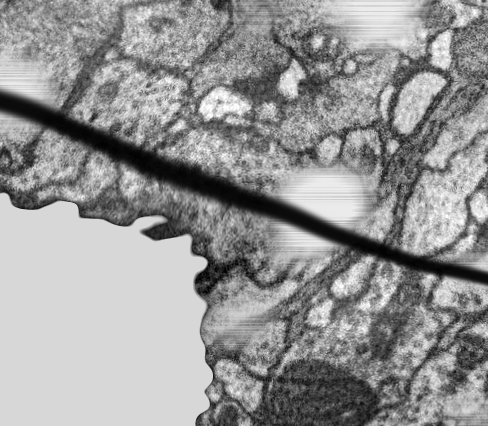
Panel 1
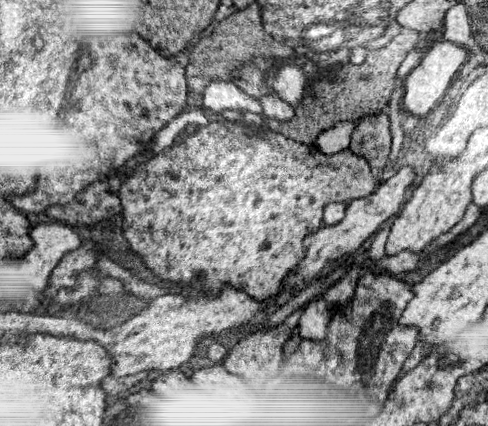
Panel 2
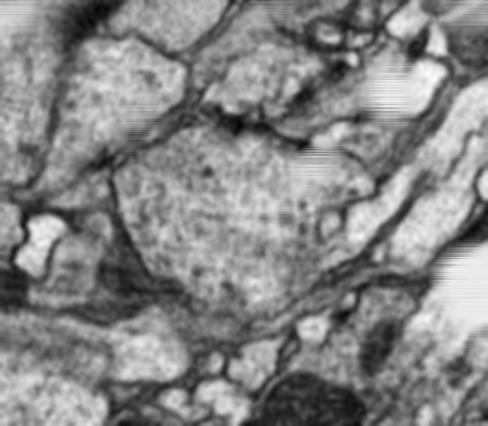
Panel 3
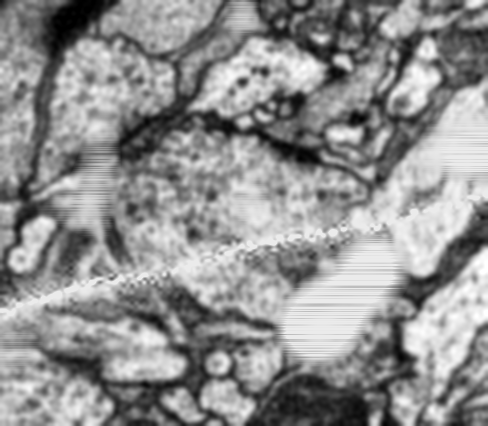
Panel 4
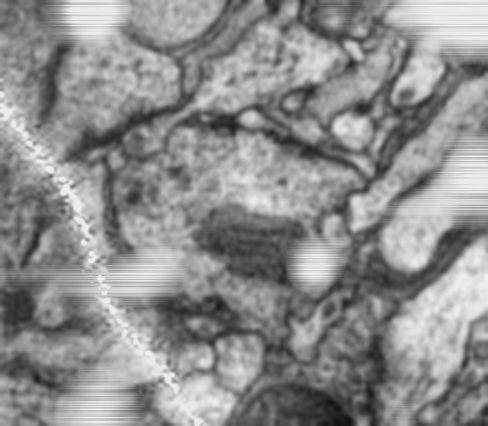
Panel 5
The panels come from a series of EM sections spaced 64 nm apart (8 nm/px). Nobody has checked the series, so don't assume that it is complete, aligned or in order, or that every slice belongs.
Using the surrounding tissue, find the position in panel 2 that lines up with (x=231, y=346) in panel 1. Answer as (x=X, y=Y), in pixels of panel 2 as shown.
(x=219, y=353)

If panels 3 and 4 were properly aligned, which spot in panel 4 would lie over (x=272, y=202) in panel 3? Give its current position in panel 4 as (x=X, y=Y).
(x=265, y=205)

